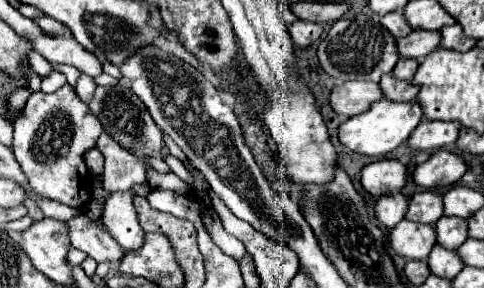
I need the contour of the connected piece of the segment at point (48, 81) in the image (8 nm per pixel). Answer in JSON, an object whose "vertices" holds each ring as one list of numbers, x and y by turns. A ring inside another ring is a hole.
{"vertices":[[53,71,48,78,42,80,42,92,56,92,66,84,66,76,60,72]]}

